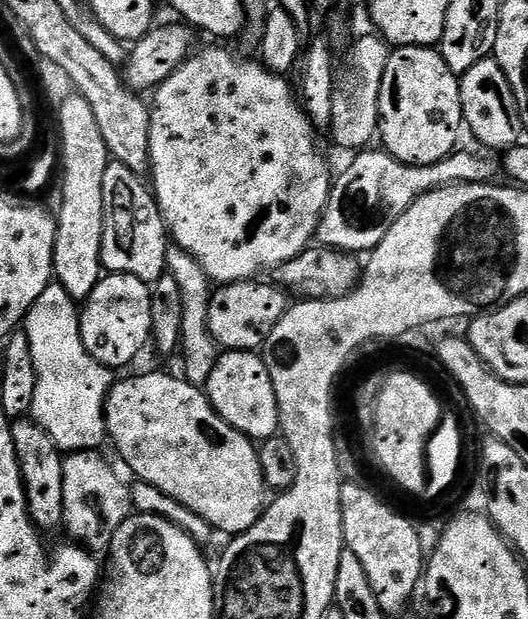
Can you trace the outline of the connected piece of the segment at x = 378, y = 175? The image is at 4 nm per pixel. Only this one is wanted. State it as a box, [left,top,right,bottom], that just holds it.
[315,150,498,253]

